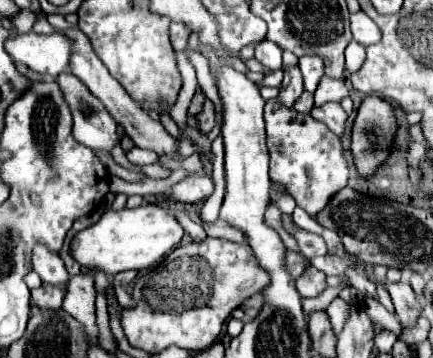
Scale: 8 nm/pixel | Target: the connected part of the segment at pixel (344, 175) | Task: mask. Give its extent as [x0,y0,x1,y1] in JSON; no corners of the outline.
[264,99,350,217]

